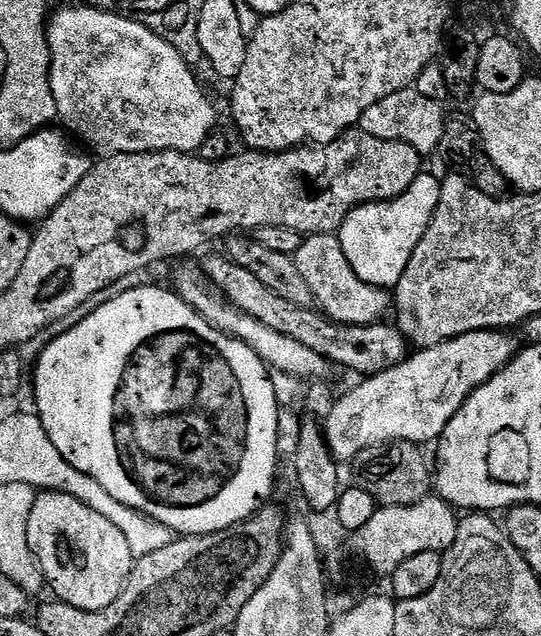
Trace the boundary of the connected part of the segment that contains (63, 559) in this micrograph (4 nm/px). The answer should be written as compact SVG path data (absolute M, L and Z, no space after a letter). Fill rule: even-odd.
M44 490L37 495L34 510L30 510L28 545L44 571L47 587L52 587L51 595L78 610L93 612L110 606L110 602L114 602L114 598L118 598L118 594L124 589L134 563L130 545L122 530L118 530L114 522L102 518L102 514L90 510L90 506L86 506L78 498L65 492Z

